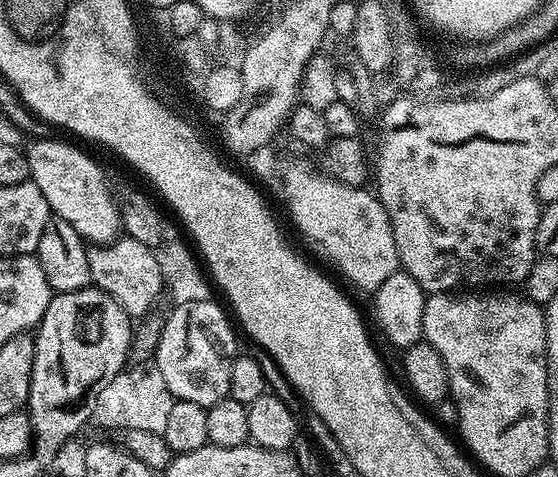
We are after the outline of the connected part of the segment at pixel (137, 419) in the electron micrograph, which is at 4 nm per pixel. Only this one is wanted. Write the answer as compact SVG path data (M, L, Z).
M133 366L124 369L117 378L107 383L95 397L92 397L91 420L93 424L107 428L120 428L120 430L148 430L150 433L163 434L167 417L176 400L165 385L161 374L150 367L147 368Z

